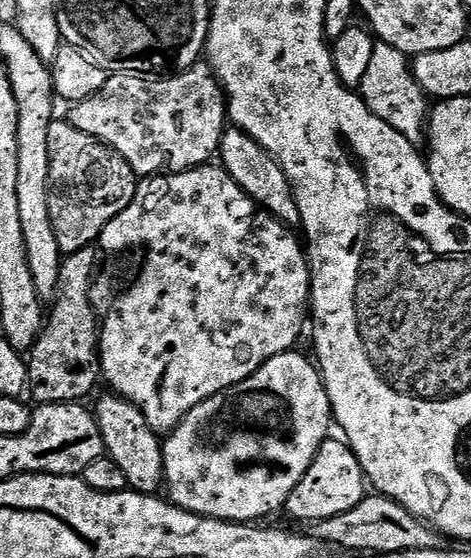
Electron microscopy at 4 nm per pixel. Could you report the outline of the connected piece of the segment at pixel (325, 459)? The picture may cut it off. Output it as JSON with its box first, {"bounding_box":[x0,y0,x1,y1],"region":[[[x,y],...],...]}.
{"bounding_box":[285,441,364,521],"region":[[[327,441],[322,446],[326,451],[318,450],[318,456],[314,458],[312,465],[304,473],[296,489],[292,489],[292,493],[286,498],[285,514],[290,514],[294,519],[329,521],[353,510],[350,503],[354,503],[354,499],[361,502],[364,498],[358,493],[359,487],[364,485],[363,469],[347,444],[342,441]]]}

